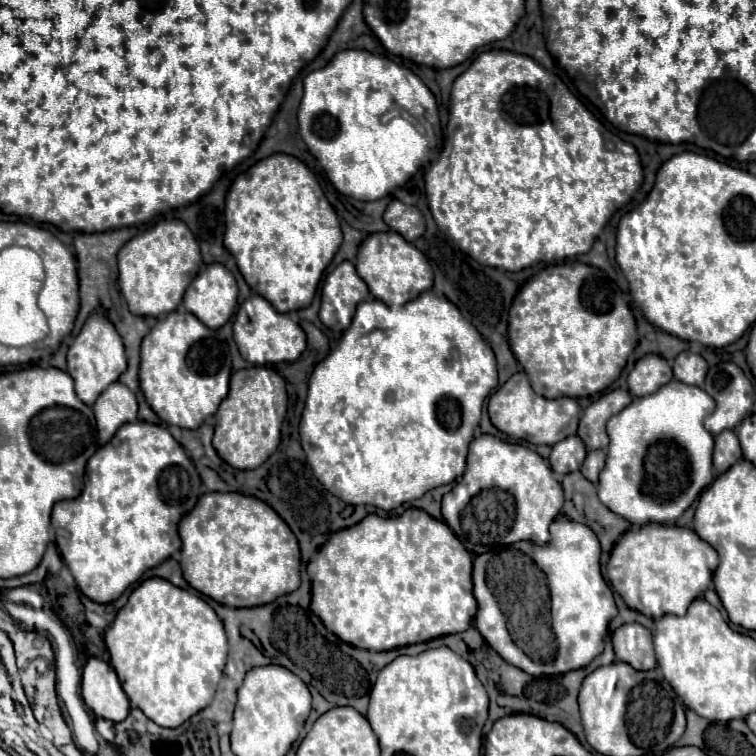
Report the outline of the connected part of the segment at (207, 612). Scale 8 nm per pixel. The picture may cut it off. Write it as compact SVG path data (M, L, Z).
M146 579L130 593L128 603L118 611L104 639L110 663L130 699L130 705L138 707L156 725L176 729L212 703L226 665L228 641L222 621L202 597L176 587L166 579Z

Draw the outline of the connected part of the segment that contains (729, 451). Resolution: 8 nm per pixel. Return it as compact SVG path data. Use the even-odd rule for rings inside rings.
M724 431L724 433L716 435L714 441L716 441L714 469L718 473L724 473L742 459L742 449L740 449L740 443L738 443L738 437L734 431Z

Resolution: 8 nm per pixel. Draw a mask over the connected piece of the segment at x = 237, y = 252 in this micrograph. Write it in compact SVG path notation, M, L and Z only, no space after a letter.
M284 153L270 155L232 183L226 197L224 245L234 255L236 265L250 289L268 299L276 311L290 313L312 303L322 273L336 255L340 243L342 231L338 215L328 203L314 173L300 159Z

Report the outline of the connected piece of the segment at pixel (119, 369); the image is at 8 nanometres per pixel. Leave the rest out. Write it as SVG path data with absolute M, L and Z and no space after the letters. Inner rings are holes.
M92 313L68 349L68 373L76 383L76 397L86 405L94 405L96 397L108 385L118 381L124 369L126 355L120 335L116 333L116 329L112 329L112 325L108 325L108 321L104 321L104 317L100 317L100 313Z

